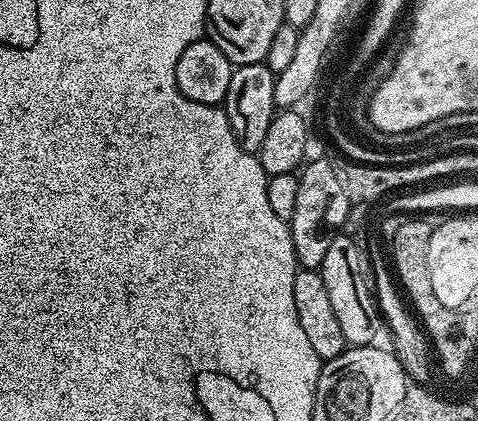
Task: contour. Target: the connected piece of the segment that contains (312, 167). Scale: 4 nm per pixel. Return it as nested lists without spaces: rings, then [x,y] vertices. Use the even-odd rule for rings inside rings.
[[[312,161],[299,170],[298,195],[294,199],[294,215],[290,222],[294,251],[300,269],[319,270],[330,243],[341,232],[348,217],[350,202],[336,174],[335,164],[328,161]]]

